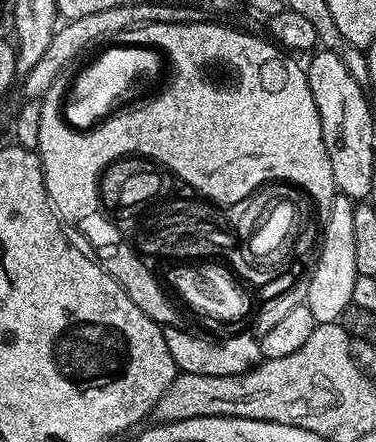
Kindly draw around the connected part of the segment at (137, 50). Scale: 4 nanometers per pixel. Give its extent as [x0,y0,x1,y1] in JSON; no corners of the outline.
[63,44,164,129]

